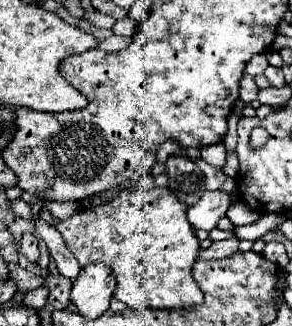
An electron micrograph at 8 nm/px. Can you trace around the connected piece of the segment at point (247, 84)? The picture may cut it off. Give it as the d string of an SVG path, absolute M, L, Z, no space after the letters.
M245 74L243 78L241 78L241 100L243 102L253 102L255 98L257 98L257 92L259 92L259 88L257 88L257 84L255 84L255 78L253 76L249 76L249 74Z

